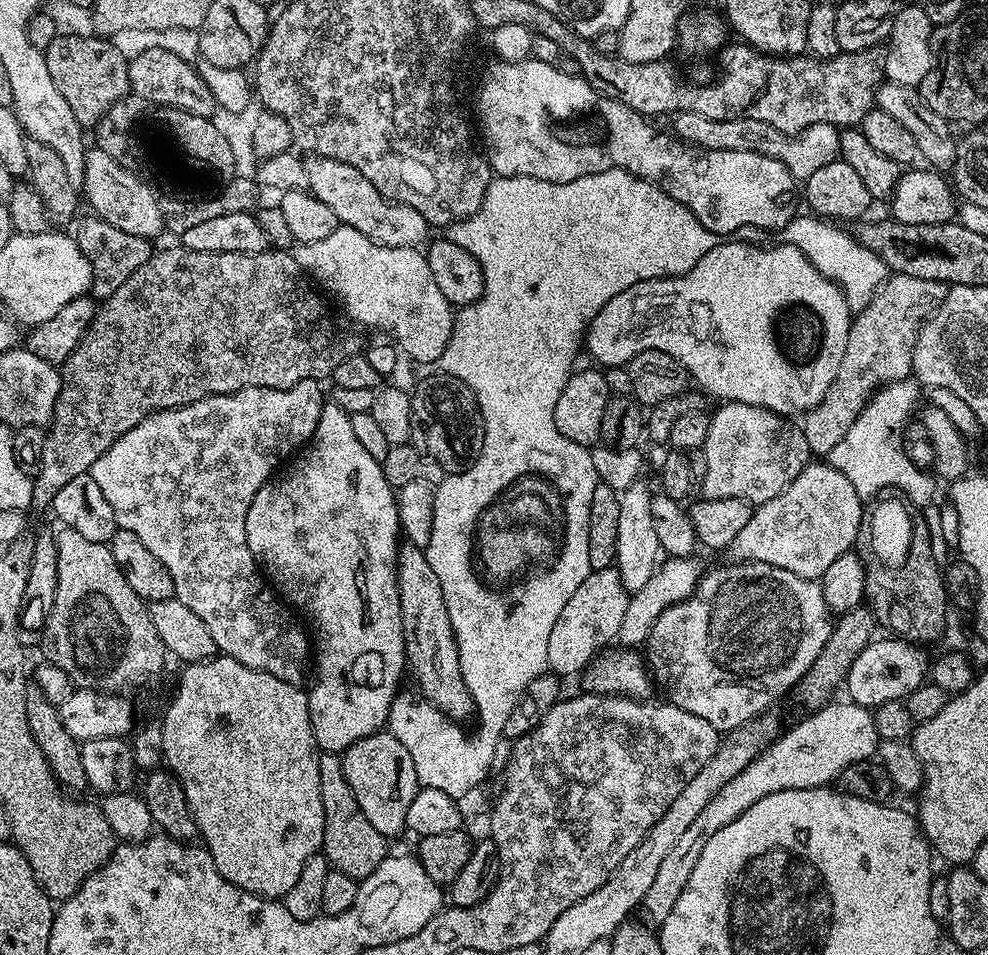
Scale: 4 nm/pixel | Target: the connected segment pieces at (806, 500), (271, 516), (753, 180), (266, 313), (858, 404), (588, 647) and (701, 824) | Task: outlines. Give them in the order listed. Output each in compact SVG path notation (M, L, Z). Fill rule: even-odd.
M810 462L801 470L798 478L794 478L794 482L790 482L786 490L782 490L782 494L770 498L753 511L750 522L746 522L746 527L740 531L738 538L734 538L730 549L731 559L736 562L757 560L775 568L790 570L790 574L798 574L807 580L819 581L820 577L826 574L827 568L833 564L834 558L849 551L856 535L859 532L861 535L866 512L860 509L860 504L862 497L856 493L854 486L850 486L850 478L846 478L846 474L834 470L830 463Z
M331 402L325 403L314 434L303 451L279 475L269 480L267 484L263 484L258 490L258 494L254 494L254 502L250 502L250 510L246 514L246 542L250 546L250 554L262 569L263 575L270 581L271 587L277 593L280 591L281 594L279 593L279 595L297 613L299 613L298 611L305 612L312 619L310 636L314 641L316 677L312 680L312 688L307 689L310 726L316 739L317 749L320 752L343 754L354 742L381 731L387 725L388 711L394 702L398 689L401 687L400 675L406 672L402 614L400 613L400 599L398 598L398 586L396 585L396 553L402 543L396 492L392 484L386 482L383 463L372 458L369 451L358 442L357 435L351 429L351 418L346 410Z
M531 58L509 64L492 62L476 92L476 120L483 151L496 176L529 176L565 184L602 170L625 168L643 180L659 182L666 195L682 202L682 206L690 209L694 218L698 218L698 222L718 238L731 237L739 233L736 232L739 228L779 230L788 225L798 212L798 184L782 162L757 152L698 148L673 138L667 131L655 132L648 125L651 123L640 113L630 110L630 106L603 95L582 75L562 74L555 64Z
M175 247L164 248L161 252L160 249L153 251L151 258L142 266L138 266L138 270L134 270L134 274L130 274L130 278L126 278L126 282L122 282L122 286L118 286L118 290L114 290L114 294L110 294L107 300L97 307L96 317L92 319L88 332L80 339L80 344L64 360L59 369L58 402L54 406L52 419L46 428L40 467L36 469L32 482L32 502L37 509L39 507L47 509L52 503L54 494L58 494L58 490L62 490L62 486L66 486L70 478L91 473L94 462L102 458L106 450L110 450L112 443L122 438L126 430L138 426L138 422L142 422L142 418L146 418L151 412L160 412L163 408L181 408L207 396L225 396L243 388L289 388L303 380L323 381L331 377L332 371L340 362L361 351L362 343L360 344L358 337L351 336L348 332L340 332L335 318L328 313L328 308L324 305L325 297L310 283L309 277L298 266L295 255L291 251L269 250L254 254L238 254Z
M892 274L873 294L872 301L853 315L852 325L846 338L846 350L842 354L842 366L838 366L838 374L834 374L834 382L830 382L830 390L826 390L826 398L822 398L818 406L814 406L802 416L802 427L809 453L816 455L817 452L820 455L817 457L827 457L828 452L834 450L838 442L842 442L842 434L846 434L846 430L854 426L854 418L858 418L858 414L867 406L873 392L886 384L893 384L912 376L912 355L916 345L916 333L920 331L920 325L940 307L948 290L949 285L930 278L910 278Z
M615 567L590 573L582 586L570 594L562 614L558 614L558 622L554 622L550 642L546 642L547 671L561 678L572 676L575 672L583 673L597 653L607 649L611 645L608 643L619 637L622 614L626 614L629 595Z
M829 702L817 712L807 713L803 717L805 720L798 721L793 728L785 727L772 741L772 745L762 749L741 772L734 774L734 778L726 782L726 786L722 786L722 790L718 790L718 794L714 794L714 798L710 798L710 802L706 802L706 807L698 813L698 818L694 818L694 823L680 835L674 846L670 846L666 858L662 858L662 863L658 865L658 875L654 878L654 883L650 885L650 890L646 890L642 913L644 912L643 919L649 925L659 926L666 922L666 918L670 918L670 910L674 910L674 902L678 902L682 890L686 890L686 882L690 882L690 874L698 862L698 854L702 854L702 846L706 846L706 842L710 842L710 838L718 834L722 826L734 822L734 818L750 810L754 802L762 802L766 794L778 794L782 790L806 790L831 785L840 776L842 770L846 770L846 766L863 760L871 761L877 755L881 738L872 712L853 702L836 703Z

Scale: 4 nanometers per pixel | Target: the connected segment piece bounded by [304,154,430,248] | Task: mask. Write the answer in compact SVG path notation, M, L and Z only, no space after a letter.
M312 154L304 160L304 169L308 175L307 191L322 202L326 202L326 206L334 210L337 221L343 227L353 228L366 234L366 238L370 238L375 244L388 246L415 248L429 239L429 222L426 218L422 218L422 214L418 214L418 210L387 200L376 189L374 182L370 182L370 178L354 170L354 166L346 162L338 162L334 158Z

